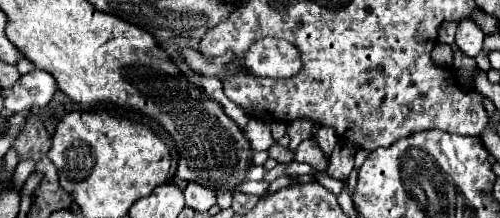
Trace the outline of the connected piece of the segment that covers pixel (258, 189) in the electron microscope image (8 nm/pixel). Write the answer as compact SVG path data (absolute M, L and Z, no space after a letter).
M244 181L238 187L234 187L234 191L250 193L250 195L264 195L266 189L268 189L268 183L266 181Z

